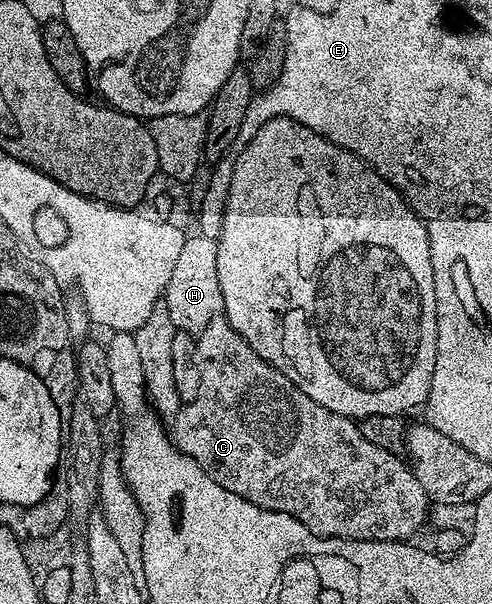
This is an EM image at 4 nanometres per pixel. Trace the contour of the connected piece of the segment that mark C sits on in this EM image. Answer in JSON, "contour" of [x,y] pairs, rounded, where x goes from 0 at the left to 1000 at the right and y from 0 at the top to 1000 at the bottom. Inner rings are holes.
{"contour":[[[457,523],[435,525],[431,535],[423,535],[423,541],[415,541],[415,548],[400,553],[398,563],[402,599],[407,601],[407,654],[398,654],[398,661],[376,666],[362,679],[362,685],[350,692],[350,704],[354,704],[350,728],[366,748],[398,760],[398,767],[407,767],[411,778],[439,800],[447,800],[447,806],[504,826],[504,833],[520,833],[520,839],[593,853],[604,863],[618,866],[618,873],[626,873],[626,879],[634,879],[646,891],[685,892],[695,899],[707,896],[821,896],[839,891],[868,868],[868,864],[864,866],[866,848],[878,843],[876,826],[862,813],[862,806],[854,806],[854,793],[846,793],[831,768],[811,752],[791,750],[780,747],[780,740],[762,740],[758,733],[748,733],[748,727],[740,727],[740,720],[732,720],[726,702],[713,692],[683,687],[675,680],[667,680],[667,674],[650,674],[642,667],[642,661],[626,661],[626,654],[618,654],[618,647],[610,647],[606,637],[587,631],[561,608],[553,608],[537,594],[528,594],[528,588],[520,588],[520,581],[512,581],[512,575],[504,575],[500,563],[470,541]]]}

